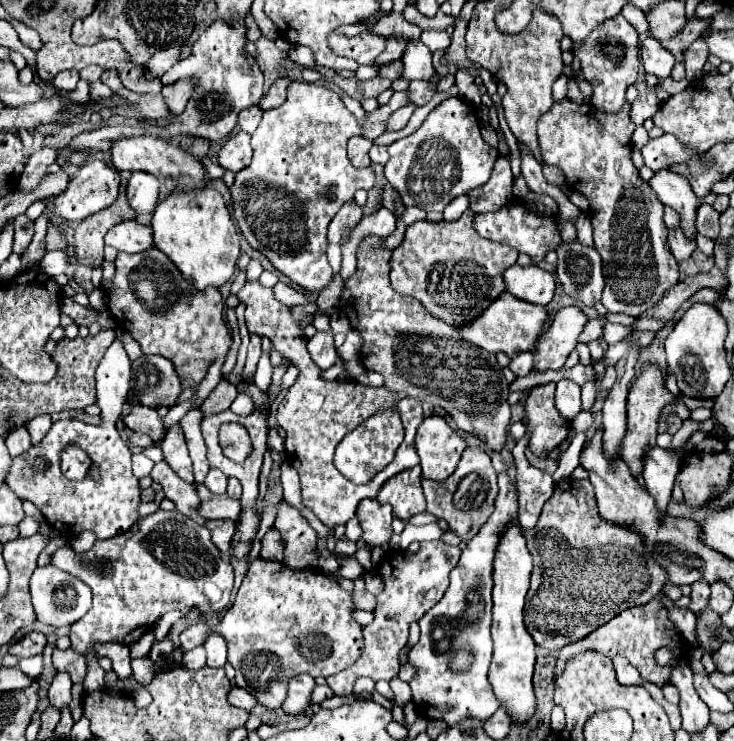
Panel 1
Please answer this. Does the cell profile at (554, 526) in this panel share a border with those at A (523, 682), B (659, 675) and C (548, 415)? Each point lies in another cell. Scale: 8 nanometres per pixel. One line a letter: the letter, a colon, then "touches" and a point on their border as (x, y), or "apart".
A: touches (528, 588)
B: touches (605, 623)
C: apart

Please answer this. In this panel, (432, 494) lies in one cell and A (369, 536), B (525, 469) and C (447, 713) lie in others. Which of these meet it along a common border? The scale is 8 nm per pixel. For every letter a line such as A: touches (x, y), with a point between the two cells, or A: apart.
A: apart
B: apart
C: touches (491, 511)

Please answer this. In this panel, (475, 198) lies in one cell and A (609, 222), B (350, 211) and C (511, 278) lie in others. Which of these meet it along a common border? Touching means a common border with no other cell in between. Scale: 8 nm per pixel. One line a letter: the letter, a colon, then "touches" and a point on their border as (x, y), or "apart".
A: apart
B: apart
C: apart

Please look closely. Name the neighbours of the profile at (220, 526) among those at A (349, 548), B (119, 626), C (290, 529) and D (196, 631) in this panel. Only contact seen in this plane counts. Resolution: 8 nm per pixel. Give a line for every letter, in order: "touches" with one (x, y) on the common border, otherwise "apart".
A: apart
B: touches (211, 539)
C: apart
D: apart

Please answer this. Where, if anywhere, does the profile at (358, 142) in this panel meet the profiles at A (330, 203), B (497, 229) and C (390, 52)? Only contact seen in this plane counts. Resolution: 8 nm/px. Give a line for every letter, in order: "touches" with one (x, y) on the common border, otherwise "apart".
A: touches (347, 152)
B: apart
C: apart

